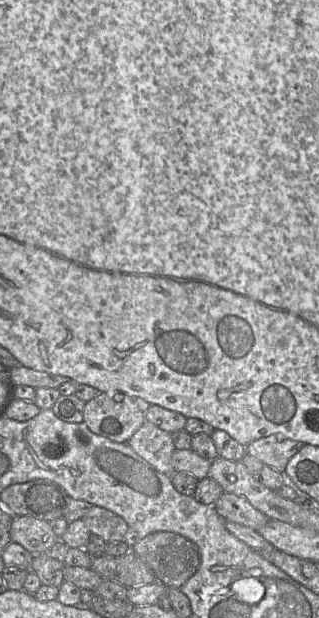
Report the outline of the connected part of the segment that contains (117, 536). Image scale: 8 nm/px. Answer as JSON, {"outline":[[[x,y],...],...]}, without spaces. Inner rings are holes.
{"outline":[[[95,505],[81,520],[92,534],[101,537],[106,543],[123,541],[129,529],[127,522],[121,516]]]}

